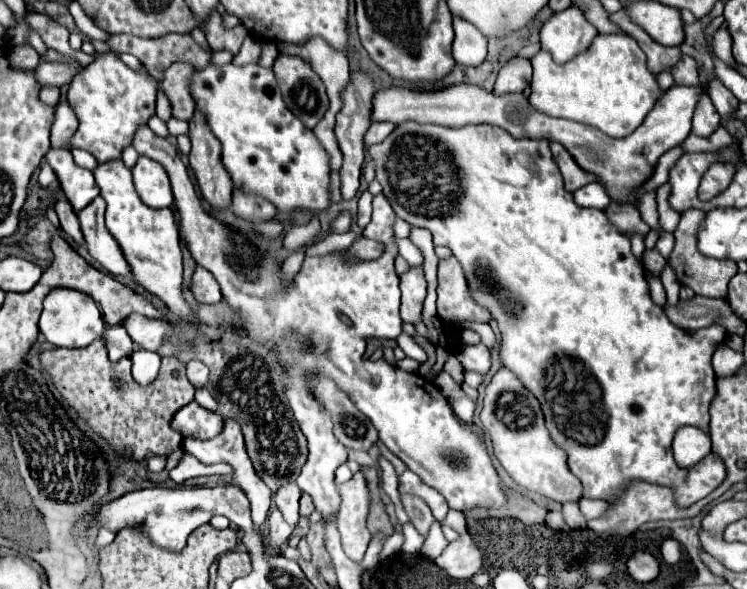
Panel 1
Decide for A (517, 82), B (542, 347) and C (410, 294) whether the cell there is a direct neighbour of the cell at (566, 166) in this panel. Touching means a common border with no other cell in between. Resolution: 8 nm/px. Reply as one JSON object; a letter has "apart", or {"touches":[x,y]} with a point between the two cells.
{"A":"apart","B":{"touches":[558,168]},"C":"apart"}

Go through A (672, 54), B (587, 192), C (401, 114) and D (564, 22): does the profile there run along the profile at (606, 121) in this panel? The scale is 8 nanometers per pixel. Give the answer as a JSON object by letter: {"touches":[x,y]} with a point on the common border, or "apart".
{"A":{"touches":[642,50]},"B":"apart","C":{"touches":[592,125]},"D":{"touches":[573,56]}}

